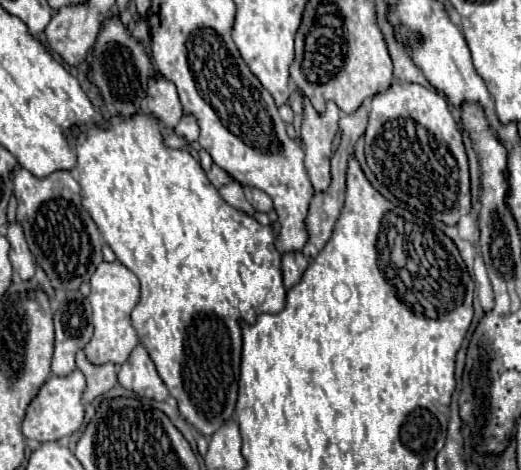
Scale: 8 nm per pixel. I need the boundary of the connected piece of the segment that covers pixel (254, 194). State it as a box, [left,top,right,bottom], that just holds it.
[245,187,273,213]

